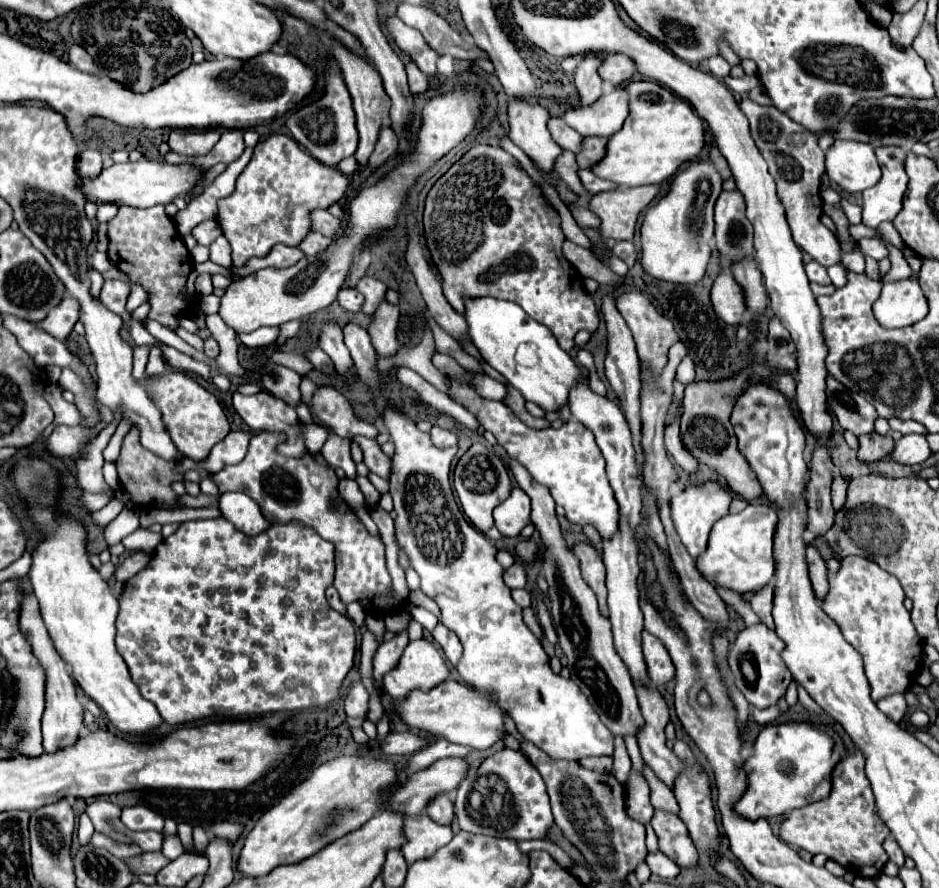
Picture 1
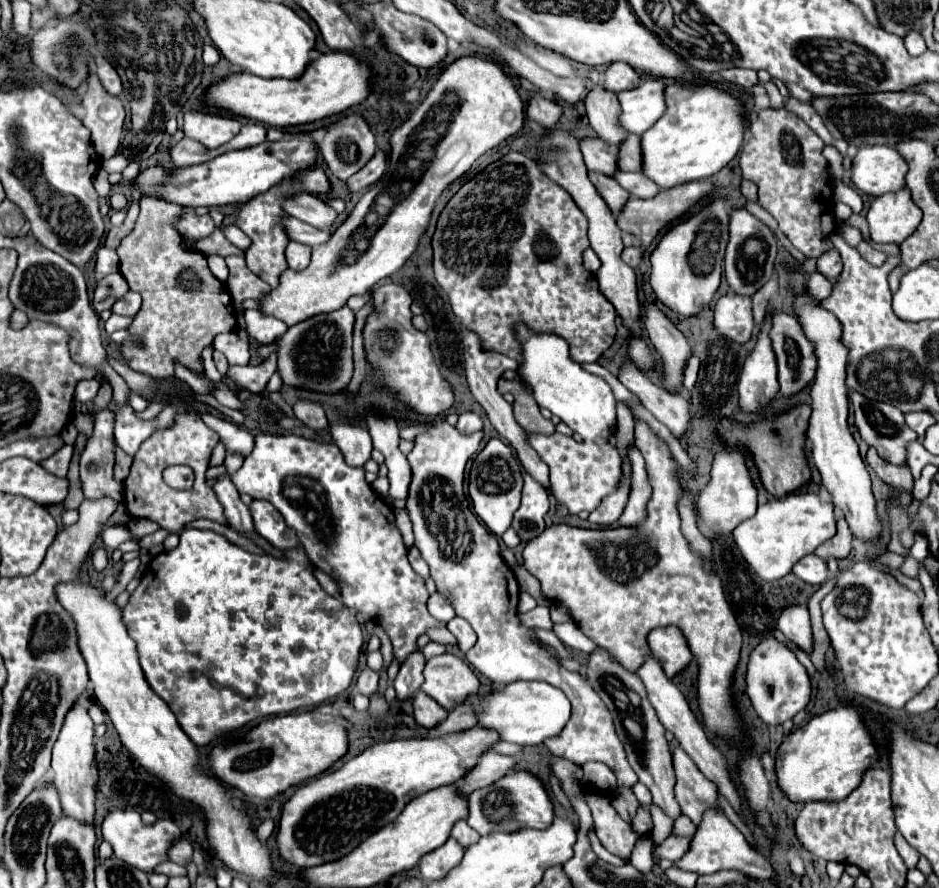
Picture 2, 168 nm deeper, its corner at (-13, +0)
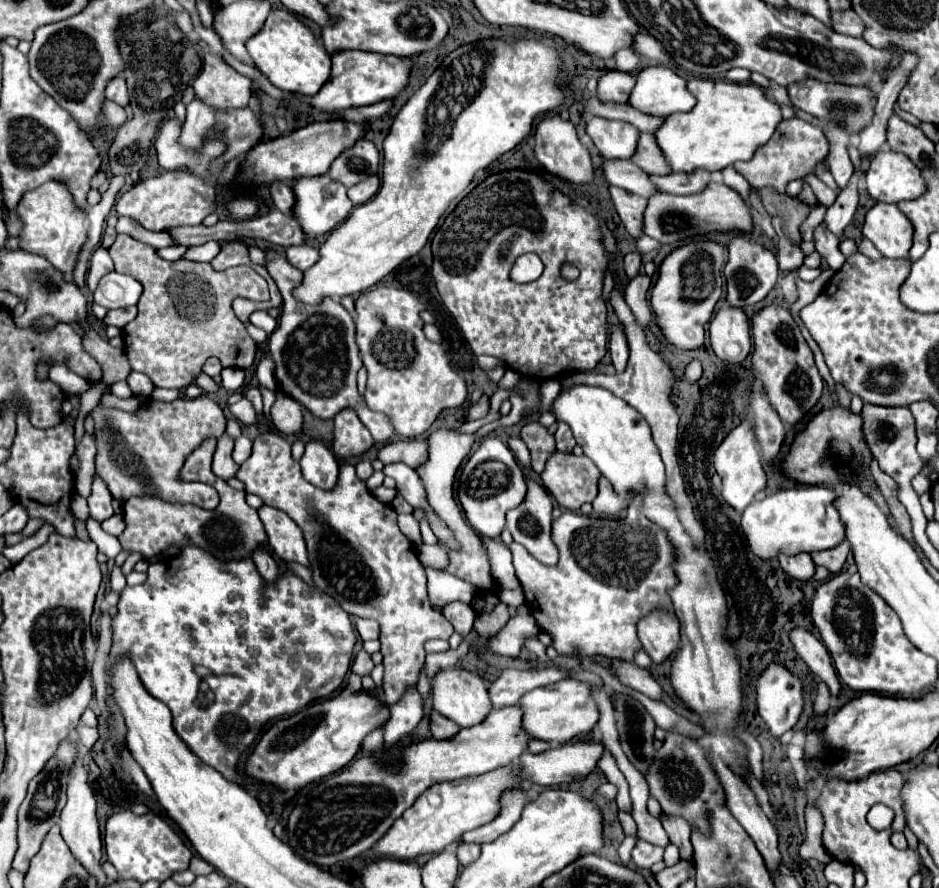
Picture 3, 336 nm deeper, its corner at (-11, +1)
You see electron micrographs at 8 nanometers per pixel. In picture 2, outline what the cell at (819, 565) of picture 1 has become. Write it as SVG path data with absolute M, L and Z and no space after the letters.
M815 553L803 557L803 559L793 567L793 573L795 573L801 581L805 581L805 583L809 583L809 585L821 585L821 583L825 583L827 577L829 577L827 561L821 559L821 557L817 557Z

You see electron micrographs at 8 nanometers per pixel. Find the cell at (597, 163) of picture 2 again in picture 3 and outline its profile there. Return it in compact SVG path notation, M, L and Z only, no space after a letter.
M603 160L603 170L611 186L623 188L643 198L657 194L657 186L649 180L649 174L635 166L631 160Z

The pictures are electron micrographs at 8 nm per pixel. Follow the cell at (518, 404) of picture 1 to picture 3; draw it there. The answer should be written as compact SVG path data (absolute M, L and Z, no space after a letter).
M537 420L527 422L521 430L521 438L531 452L531 470L541 474L545 462L555 454L555 438Z

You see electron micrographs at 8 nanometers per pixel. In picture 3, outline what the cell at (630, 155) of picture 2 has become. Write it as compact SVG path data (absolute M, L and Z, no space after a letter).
M647 132L641 134L637 152L631 160L649 174L657 174L657 176L671 174L671 166L667 164L667 160L663 160L663 152L659 152L659 146L655 144L653 134L647 134Z

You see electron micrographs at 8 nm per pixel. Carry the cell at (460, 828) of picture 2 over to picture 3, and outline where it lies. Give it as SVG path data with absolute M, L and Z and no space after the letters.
M459 844L455 850L457 850L457 860L459 860L463 866L475 862L475 860L479 858L479 852L481 852L477 844Z

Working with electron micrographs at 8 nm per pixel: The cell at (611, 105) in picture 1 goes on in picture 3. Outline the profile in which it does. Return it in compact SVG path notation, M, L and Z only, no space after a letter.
M649 66L639 72L629 104L647 114L669 116L675 112L689 112L695 106L695 98L691 98L687 82L673 70Z

